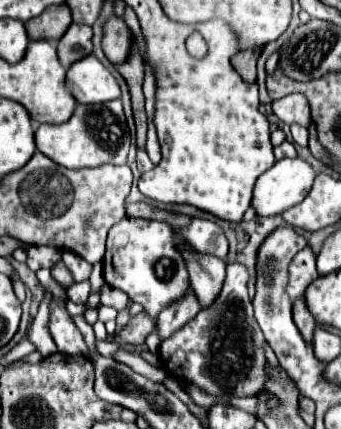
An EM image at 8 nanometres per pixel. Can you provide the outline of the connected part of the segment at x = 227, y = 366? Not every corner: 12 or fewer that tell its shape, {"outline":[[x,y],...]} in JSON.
{"outline":[[247,270],[159,346],[167,376],[227,404],[265,390]]}

